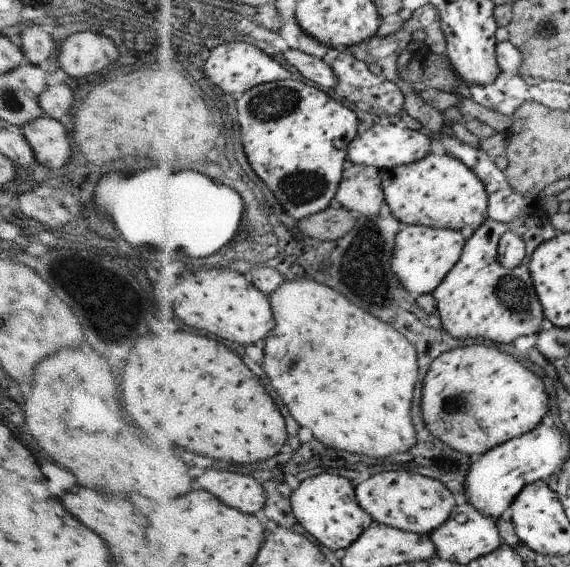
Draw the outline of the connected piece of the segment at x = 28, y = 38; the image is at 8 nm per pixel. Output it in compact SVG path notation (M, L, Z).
M33 24L25 28L20 36L21 48L25 53L26 62L40 65L55 50L53 37L43 27Z

